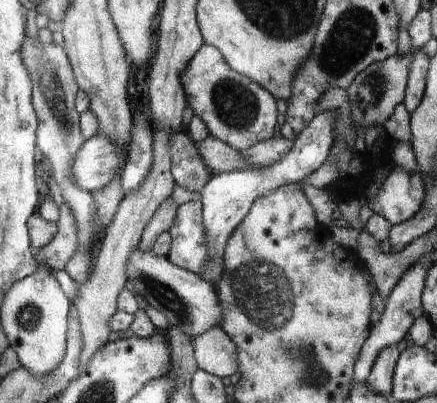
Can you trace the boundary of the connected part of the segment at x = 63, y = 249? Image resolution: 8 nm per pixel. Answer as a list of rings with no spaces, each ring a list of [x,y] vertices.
[[[62,203],[59,208],[58,231],[54,239],[34,251],[36,261],[40,261],[44,266],[48,266],[52,271],[64,270],[70,257],[78,251],[78,227],[74,213],[66,203]]]

